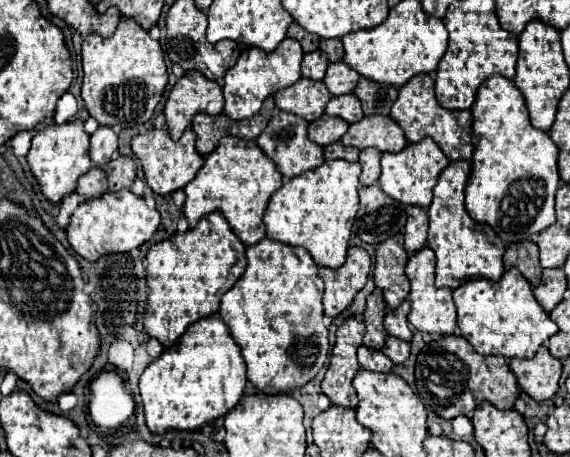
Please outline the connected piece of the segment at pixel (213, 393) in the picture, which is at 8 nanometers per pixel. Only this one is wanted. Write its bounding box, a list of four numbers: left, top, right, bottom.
[139,315,245,435]

